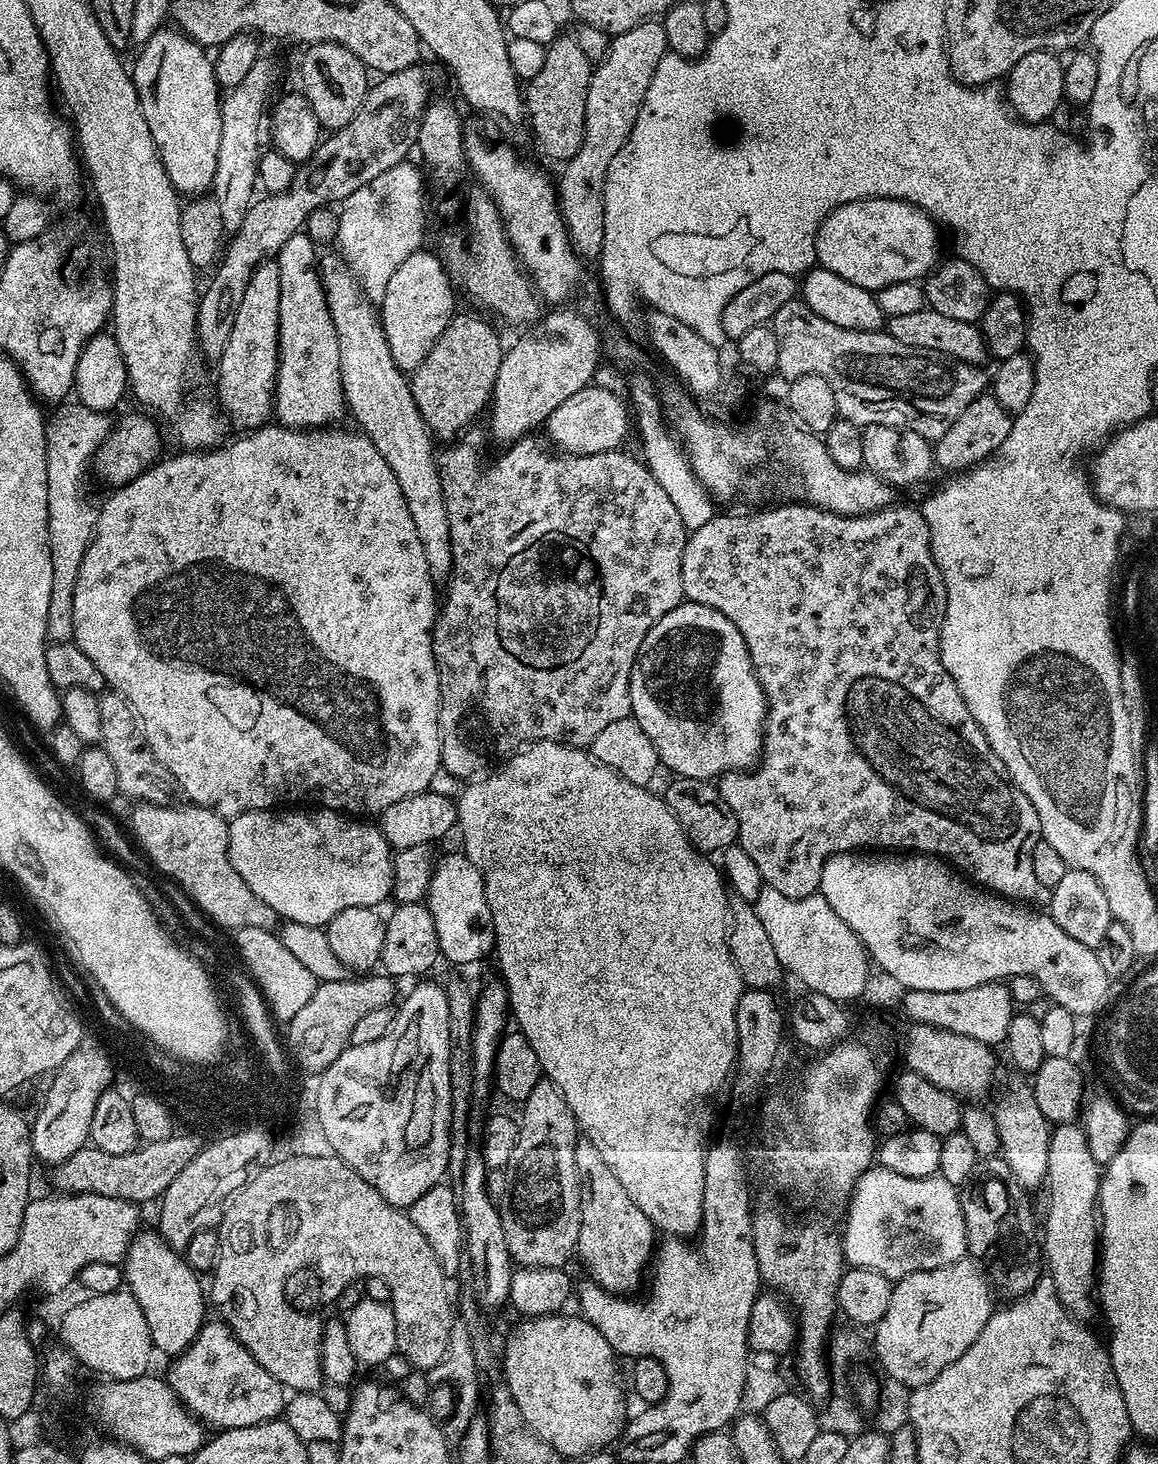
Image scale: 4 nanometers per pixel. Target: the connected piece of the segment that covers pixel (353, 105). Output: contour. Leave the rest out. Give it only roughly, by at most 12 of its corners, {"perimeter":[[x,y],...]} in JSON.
{"perimeter":[[310,44],[300,84],[321,129],[346,126],[370,87],[346,46]]}

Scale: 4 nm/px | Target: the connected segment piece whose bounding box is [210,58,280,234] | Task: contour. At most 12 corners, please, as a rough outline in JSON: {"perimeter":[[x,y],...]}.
{"perimeter":[[258,59],[220,101],[210,192],[236,232],[258,192],[260,119],[280,68]]}

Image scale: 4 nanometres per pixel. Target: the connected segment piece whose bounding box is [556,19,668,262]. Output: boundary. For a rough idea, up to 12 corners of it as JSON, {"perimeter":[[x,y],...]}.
{"perimeter":[[663,23],[611,37],[584,145],[556,199],[572,248],[604,251],[606,174],[667,51]]}

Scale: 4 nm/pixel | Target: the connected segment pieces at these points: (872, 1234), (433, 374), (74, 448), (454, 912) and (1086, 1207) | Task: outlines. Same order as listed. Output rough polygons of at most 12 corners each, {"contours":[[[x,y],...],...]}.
{"contours":[[[867,1168],[845,1261],[890,1281],[965,1259],[957,1185]],[[457,314],[410,376],[437,441],[489,407],[505,351]],[[79,402],[46,427],[46,637],[74,634],[74,582],[96,530],[84,479],[114,424]],[[440,856],[426,903],[441,957],[476,964],[496,943],[484,879]],[[1052,1128],[1042,1256],[1071,1315],[1094,1312],[1102,1165]]]}

